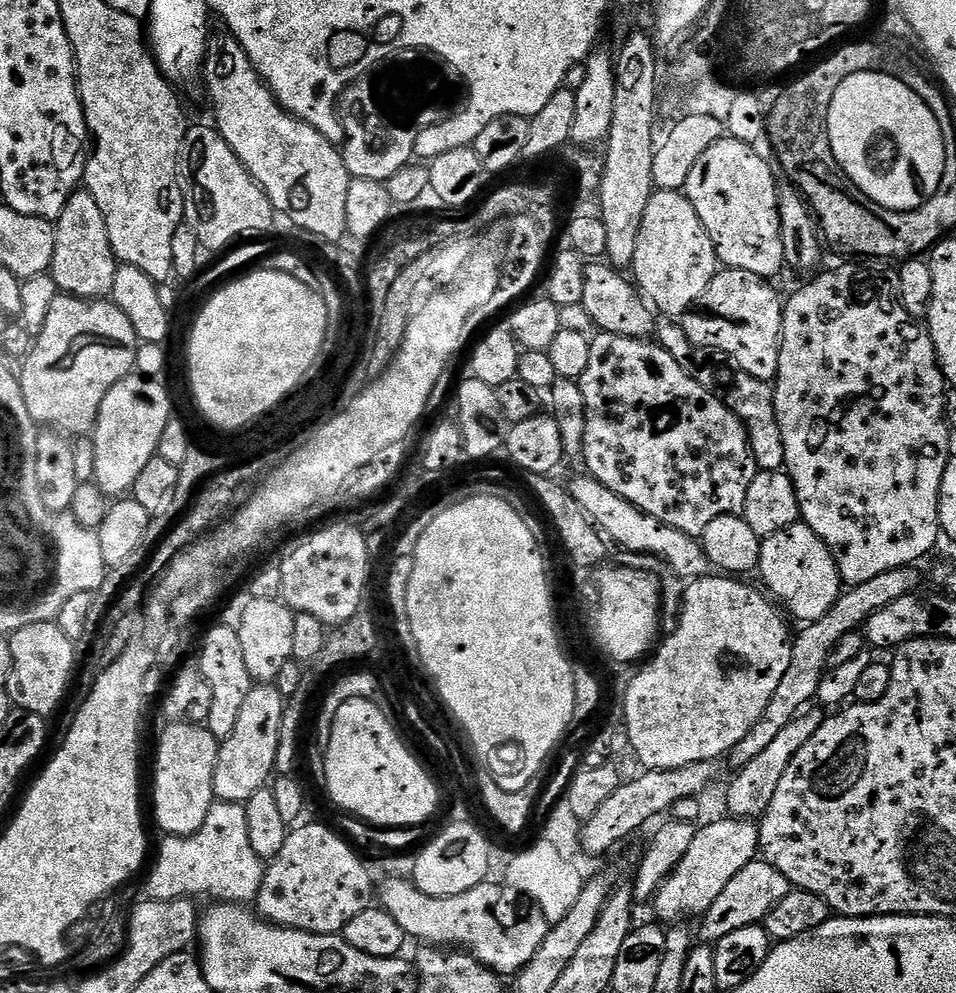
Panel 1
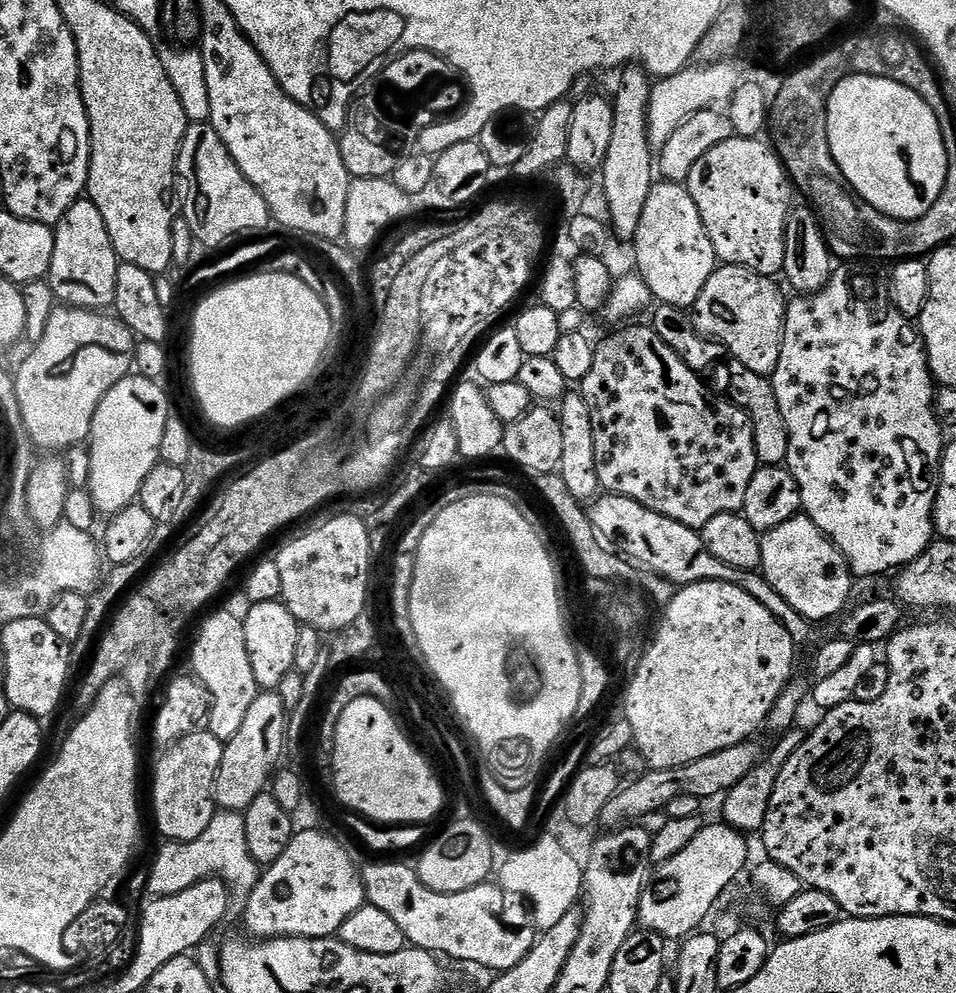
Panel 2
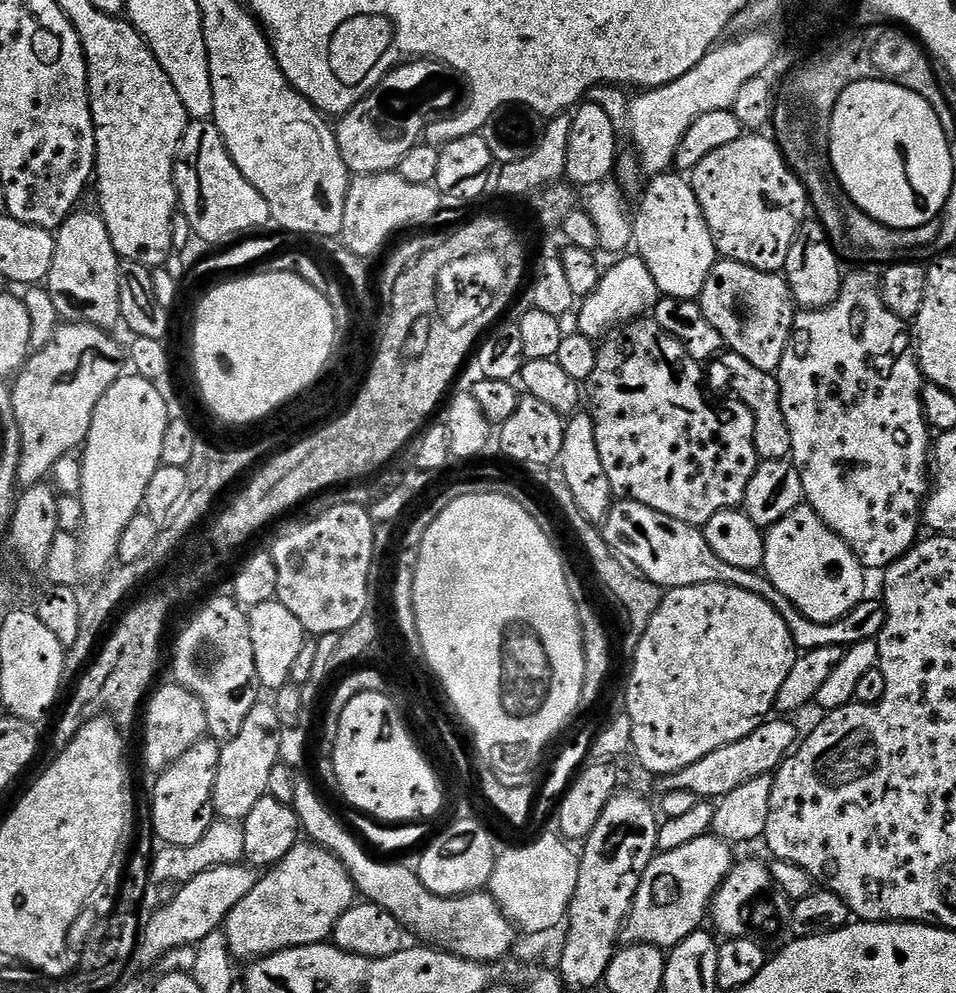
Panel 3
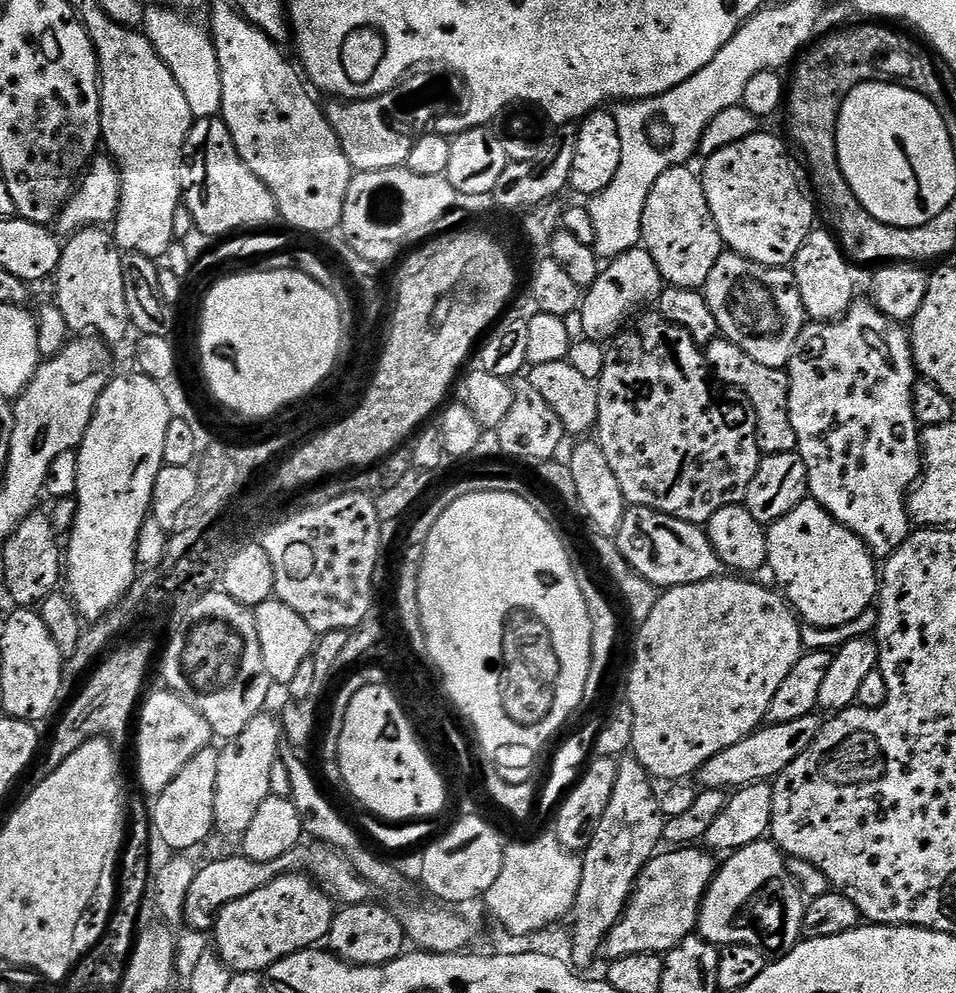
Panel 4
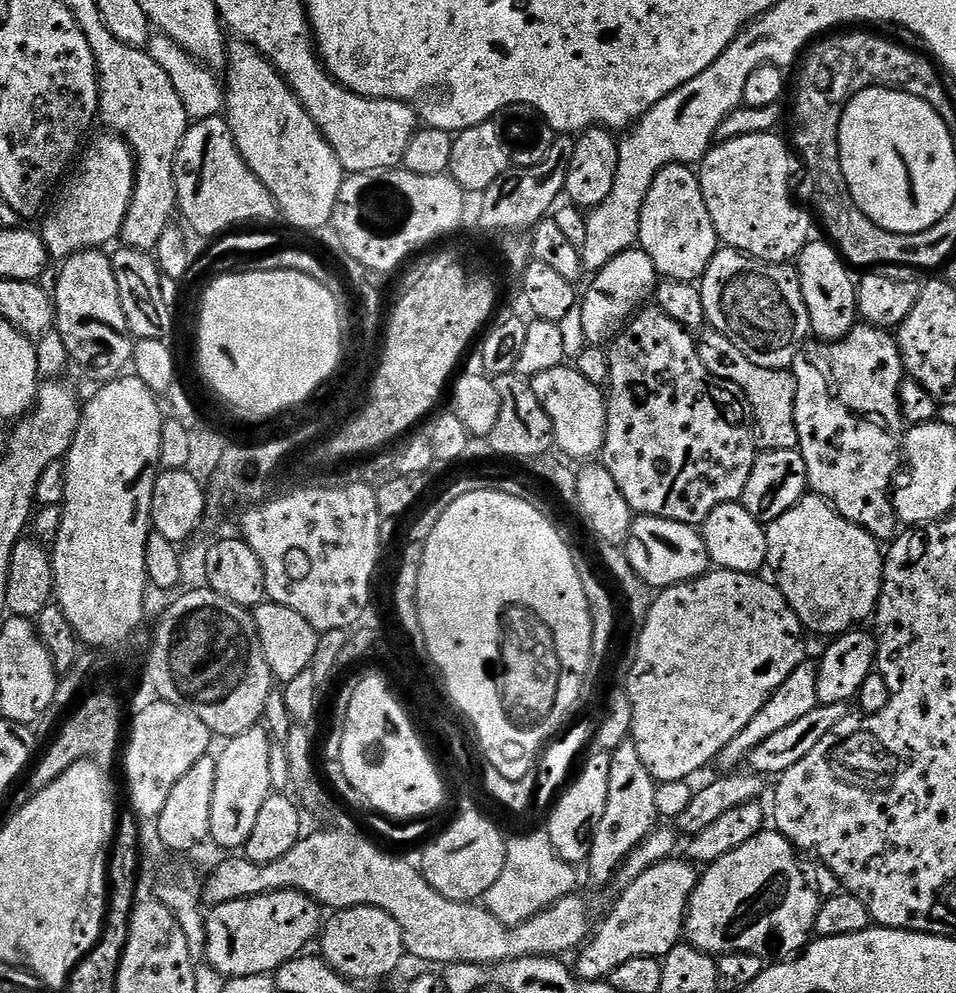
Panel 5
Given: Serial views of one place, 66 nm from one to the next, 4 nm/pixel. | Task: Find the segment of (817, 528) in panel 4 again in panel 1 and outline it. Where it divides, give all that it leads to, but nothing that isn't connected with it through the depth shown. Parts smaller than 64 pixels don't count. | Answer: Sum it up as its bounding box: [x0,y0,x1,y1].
[758,522,842,622]

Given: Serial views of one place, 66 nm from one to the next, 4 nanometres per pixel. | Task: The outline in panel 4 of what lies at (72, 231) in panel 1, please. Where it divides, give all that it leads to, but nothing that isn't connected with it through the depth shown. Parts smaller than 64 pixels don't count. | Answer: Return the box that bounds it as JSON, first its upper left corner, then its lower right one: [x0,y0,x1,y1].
[54,227,129,342]

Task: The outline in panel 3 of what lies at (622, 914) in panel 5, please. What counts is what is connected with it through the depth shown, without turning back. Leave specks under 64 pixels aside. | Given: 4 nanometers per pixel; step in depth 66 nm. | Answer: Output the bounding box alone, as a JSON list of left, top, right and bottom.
[623,834,734,950]

